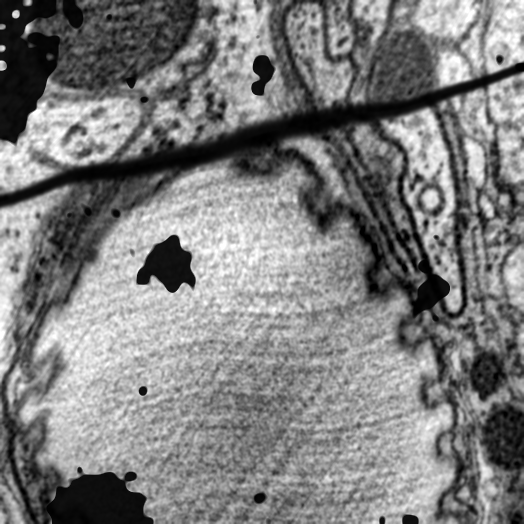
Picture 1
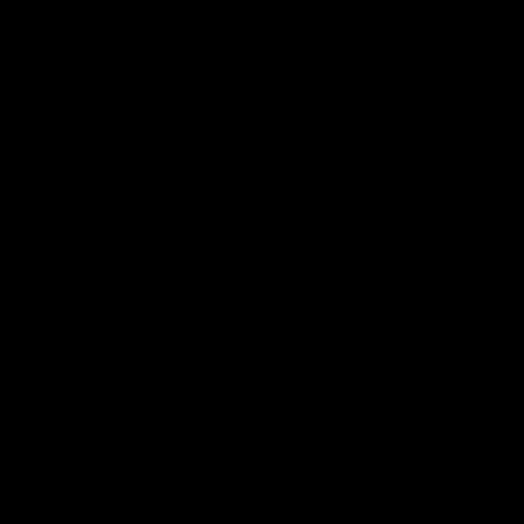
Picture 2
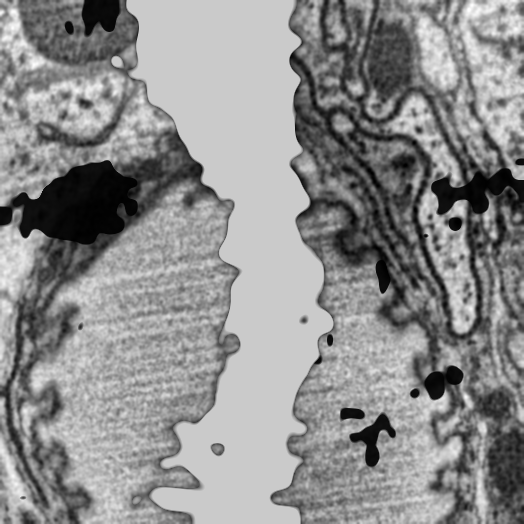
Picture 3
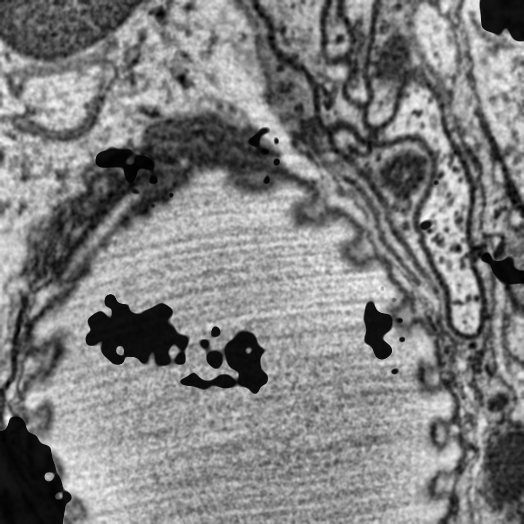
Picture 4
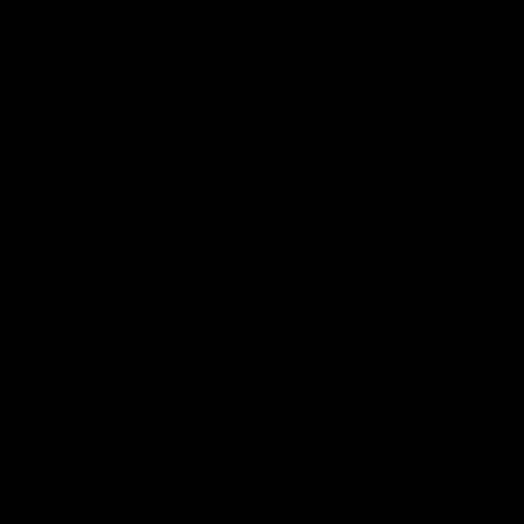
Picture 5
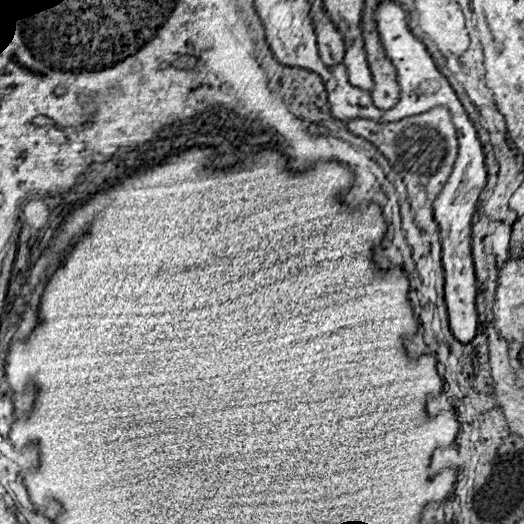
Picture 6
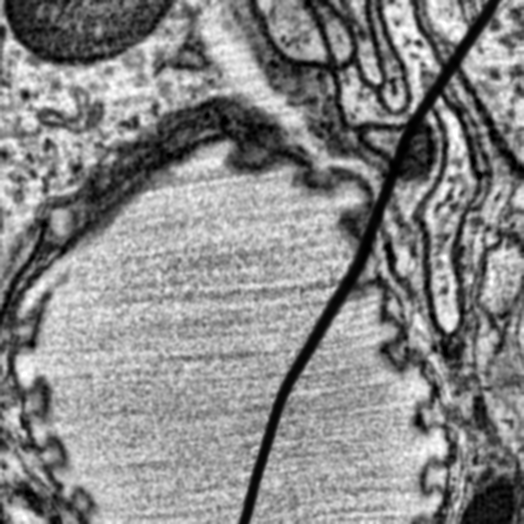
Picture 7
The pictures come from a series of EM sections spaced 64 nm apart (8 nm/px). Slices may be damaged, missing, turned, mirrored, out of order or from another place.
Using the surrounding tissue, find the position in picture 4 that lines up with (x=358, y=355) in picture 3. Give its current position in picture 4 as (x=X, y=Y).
(x=355, y=343)

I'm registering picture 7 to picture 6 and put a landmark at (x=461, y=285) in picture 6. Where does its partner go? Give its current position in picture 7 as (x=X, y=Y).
(x=445, y=278)

